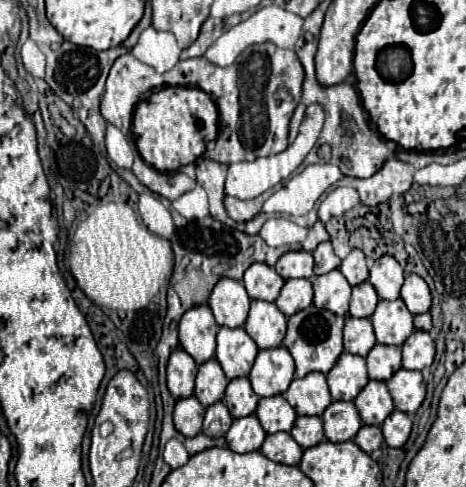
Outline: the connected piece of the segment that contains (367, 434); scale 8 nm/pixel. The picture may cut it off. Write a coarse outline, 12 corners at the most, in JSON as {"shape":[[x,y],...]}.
{"shape":[[362,426],[354,442],[374,454],[384,444],[382,430]]}

